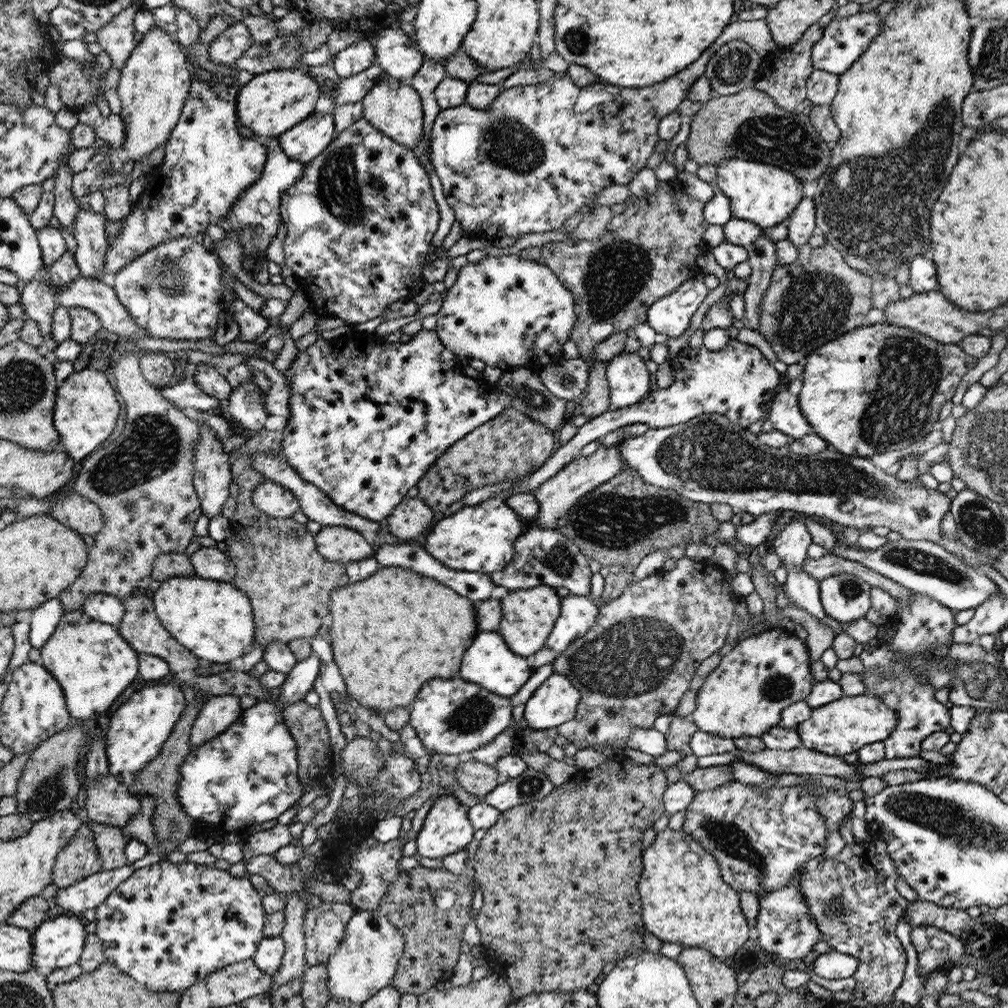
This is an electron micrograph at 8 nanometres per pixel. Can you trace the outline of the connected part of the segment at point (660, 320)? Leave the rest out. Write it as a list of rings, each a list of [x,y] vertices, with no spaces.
[[[702,278],[688,280],[676,291],[660,300],[656,300],[646,312],[646,315],[648,315],[646,322],[657,332],[658,337],[676,338],[676,336],[682,336],[690,328],[690,320],[692,320],[694,312],[698,310],[698,306],[702,304],[709,292],[710,290],[708,290]]]

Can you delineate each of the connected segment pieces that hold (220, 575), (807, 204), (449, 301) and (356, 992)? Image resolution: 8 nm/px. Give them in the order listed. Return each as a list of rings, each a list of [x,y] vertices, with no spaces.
[[[215,546],[200,547],[190,557],[195,576],[206,580],[232,582],[236,575],[236,567],[227,552]]]
[[[804,197],[788,219],[787,239],[797,247],[808,243],[810,236],[818,232],[816,204],[812,197]]]
[[[510,254],[468,262],[458,272],[456,284],[448,290],[440,309],[436,312],[437,332],[442,344],[454,354],[469,360],[476,358],[486,365],[497,366],[502,371],[514,367],[526,367],[536,373],[552,364],[552,356],[560,353],[564,342],[570,338],[570,329],[576,323],[574,296],[540,261],[529,261],[519,255]]]
[[[362,909],[356,912],[347,928],[344,928],[343,942],[328,960],[328,989],[331,998],[362,1004],[378,990],[390,985],[404,952],[404,940],[401,932],[377,910]]]

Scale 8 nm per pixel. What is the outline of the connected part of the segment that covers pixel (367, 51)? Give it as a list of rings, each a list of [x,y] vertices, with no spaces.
[[[361,39],[335,54],[333,65],[336,74],[341,79],[345,79],[366,71],[373,64],[375,58],[375,48],[370,40]]]

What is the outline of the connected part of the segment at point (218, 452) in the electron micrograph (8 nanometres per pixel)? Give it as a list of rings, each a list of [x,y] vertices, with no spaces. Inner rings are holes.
[[[199,424],[200,437],[196,439],[195,478],[194,485],[200,496],[203,514],[212,518],[221,514],[225,500],[230,496],[229,486],[233,480],[229,453],[224,451],[222,440],[212,432],[207,424]]]

